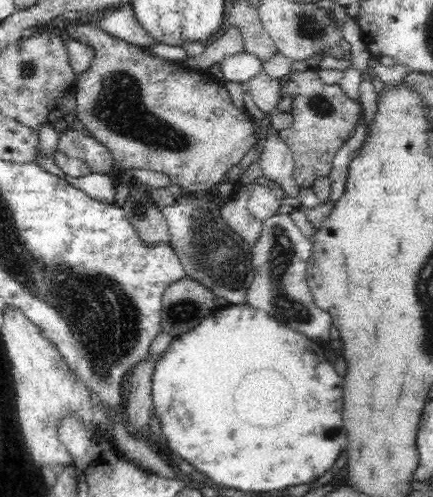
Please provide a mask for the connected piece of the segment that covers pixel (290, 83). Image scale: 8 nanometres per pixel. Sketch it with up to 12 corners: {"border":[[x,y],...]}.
{"border":[[317,70],[279,79],[295,181],[327,176],[361,107]]}

